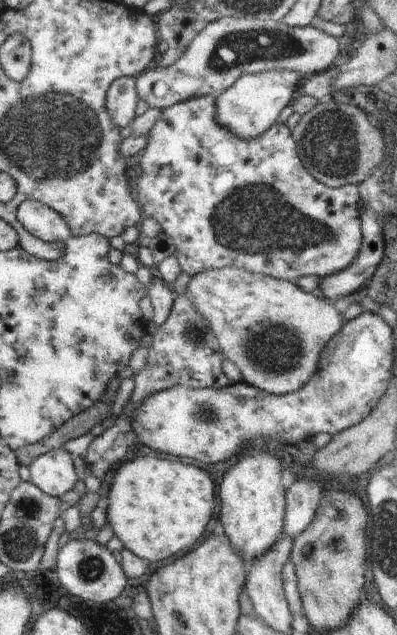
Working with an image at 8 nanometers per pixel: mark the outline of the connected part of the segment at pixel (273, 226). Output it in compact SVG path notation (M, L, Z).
M213 96L192 98L170 107L162 109L160 120L154 124L148 136L148 144L142 150L140 158L140 170L142 176L138 178L138 185L131 188L134 200L137 200L144 218L153 218L160 224L162 231L172 238L176 246L175 256L182 270L192 276L206 272L206 270L220 270L222 268L240 268L252 274L270 276L277 280L295 282L303 276L316 275L320 279L338 274L354 262L360 252L363 242L361 232L362 200L358 185L345 185L339 188L331 188L315 180L302 165L301 158L297 154L296 142L292 139L291 130L286 124L276 122L267 132L252 140L242 140L222 128L218 122L214 122Z

